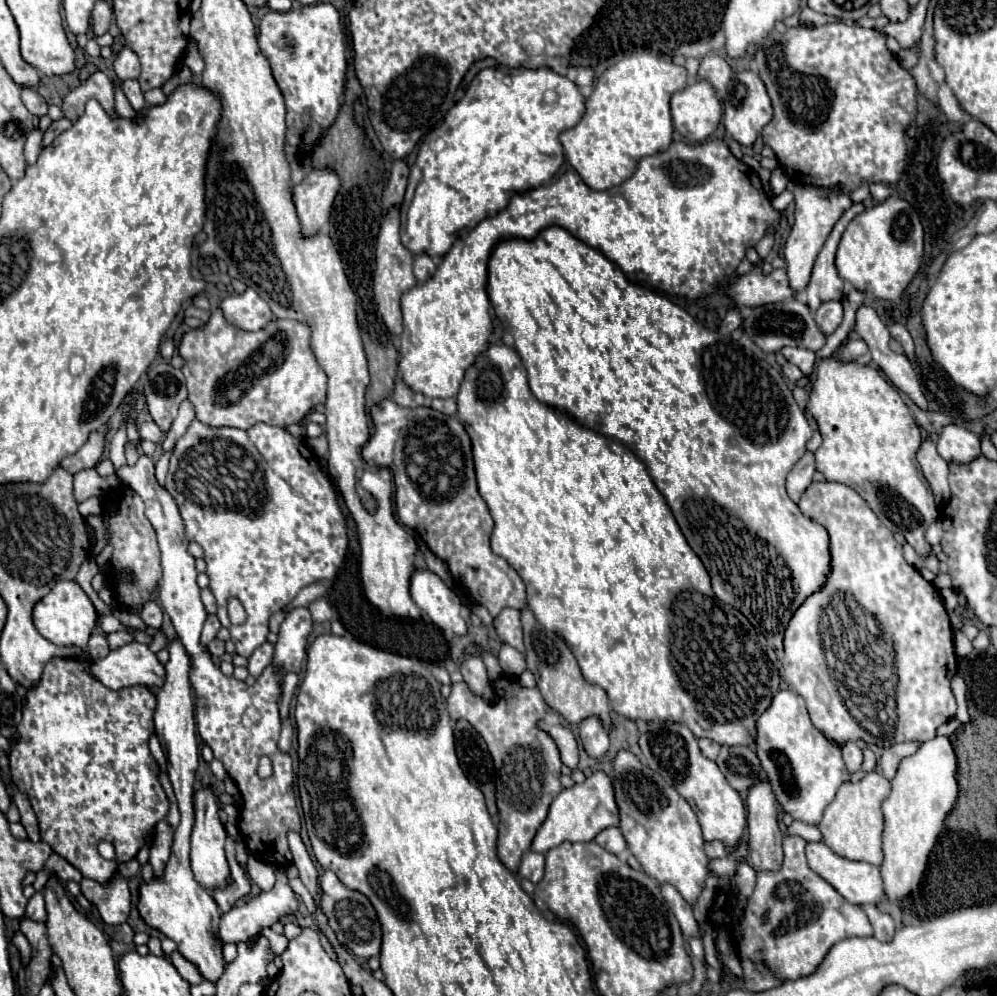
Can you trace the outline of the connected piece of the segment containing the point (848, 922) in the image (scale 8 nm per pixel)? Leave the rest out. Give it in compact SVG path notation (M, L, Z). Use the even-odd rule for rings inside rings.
M785 836L783 840L785 860L775 872L757 872L757 884L747 898L743 914L731 912L735 896L729 890L721 890L713 908L711 920L719 926L731 926L731 940L737 940L739 960L751 960L765 964L775 978L795 980L809 976L821 964L829 948L853 936L871 936L873 928L865 912L847 902L831 884L817 876L805 860L805 840L799 836Z

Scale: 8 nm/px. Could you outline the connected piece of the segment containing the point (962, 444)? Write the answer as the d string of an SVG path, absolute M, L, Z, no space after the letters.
M947 424L937 436L937 452L947 462L969 462L981 454L979 436L959 424Z

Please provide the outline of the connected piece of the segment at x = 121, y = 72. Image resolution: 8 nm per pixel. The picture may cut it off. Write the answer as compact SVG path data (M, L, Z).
M125 46L117 60L115 60L115 74L119 80L127 80L127 78L139 78L139 72L141 72L141 66L139 66L139 58L137 54Z

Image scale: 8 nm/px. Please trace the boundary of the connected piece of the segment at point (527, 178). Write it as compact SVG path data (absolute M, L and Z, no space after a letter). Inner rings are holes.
M509 66L483 68L469 84L465 96L445 114L441 126L431 130L419 146L401 206L407 218L405 234L401 234L403 244L413 254L429 252L429 256L443 256L461 232L473 230L483 218L505 210L513 194L537 188L553 178L563 164L559 134L581 120L585 102L587 98L579 92L579 86L549 66L535 70Z

